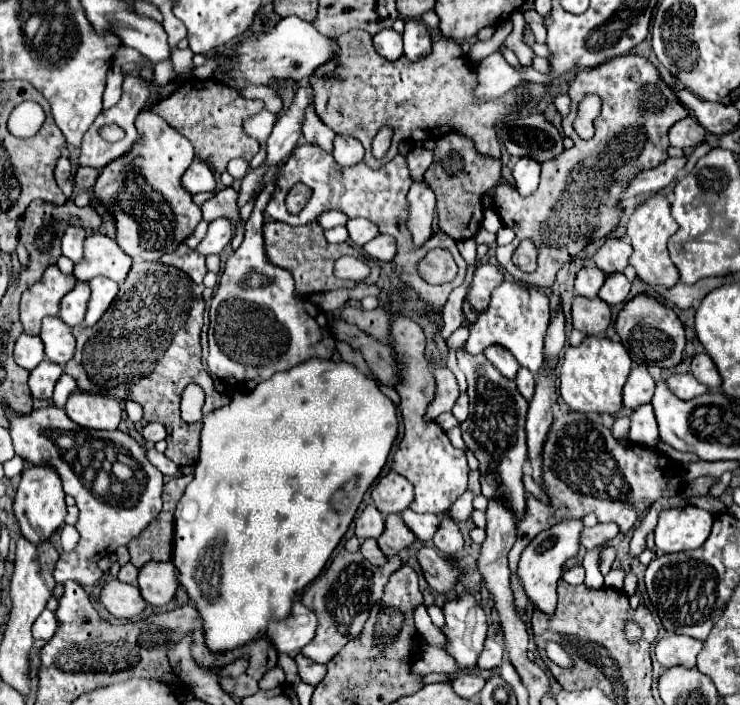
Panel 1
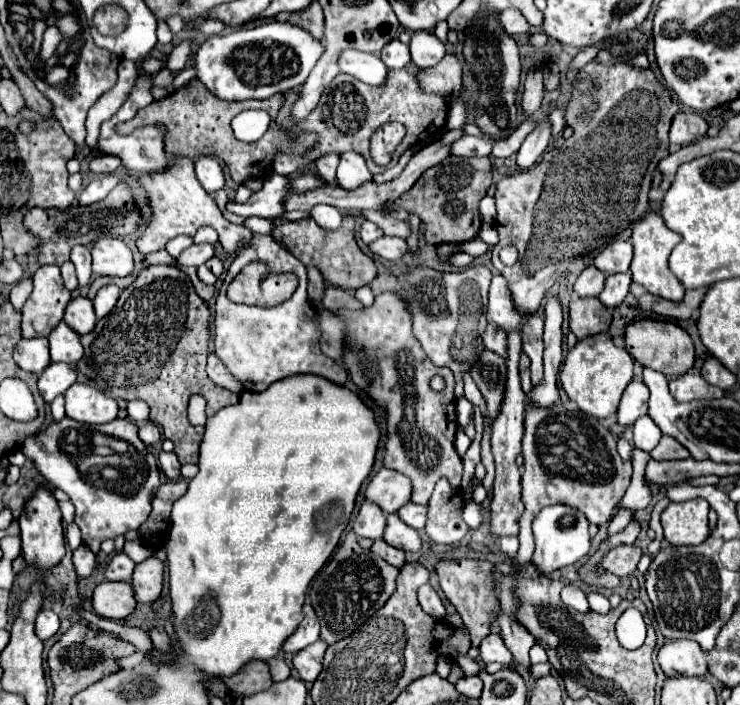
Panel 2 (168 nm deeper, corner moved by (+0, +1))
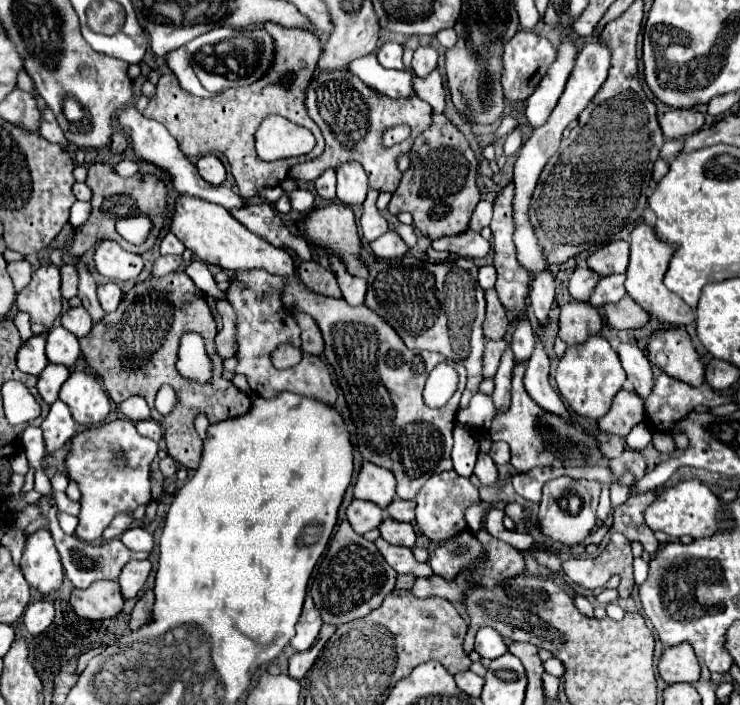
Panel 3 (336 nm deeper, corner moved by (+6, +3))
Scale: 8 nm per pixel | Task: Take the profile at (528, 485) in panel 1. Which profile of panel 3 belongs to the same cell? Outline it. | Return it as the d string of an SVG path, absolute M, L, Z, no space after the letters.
M494 442L492 448L490 448L490 458L498 464L498 466L504 466L510 462L512 454L510 454L510 448L504 444L504 442Z

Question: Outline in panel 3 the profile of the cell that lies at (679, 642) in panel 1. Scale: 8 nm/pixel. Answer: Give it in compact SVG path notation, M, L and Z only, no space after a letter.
M676 644L666 646L660 662L658 662L658 674L666 684L676 682L698 682L700 680L700 664L690 644Z

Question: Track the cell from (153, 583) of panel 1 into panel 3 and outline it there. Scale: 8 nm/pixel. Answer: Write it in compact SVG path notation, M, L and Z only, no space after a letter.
M148 560L128 562L128 566L124 566L124 570L120 574L120 580L118 580L120 588L122 588L122 596L126 600L136 598L142 592L144 584L148 580L148 574L150 574L150 562Z

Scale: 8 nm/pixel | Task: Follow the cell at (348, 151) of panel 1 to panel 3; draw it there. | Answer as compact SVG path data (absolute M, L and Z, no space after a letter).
M344 162L336 168L338 174L338 192L336 196L340 202L356 206L366 200L368 192L368 178L364 174L364 168L360 168L358 162Z

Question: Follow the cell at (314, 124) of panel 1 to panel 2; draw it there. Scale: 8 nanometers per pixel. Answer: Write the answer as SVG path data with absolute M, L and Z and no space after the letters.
M336 154L322 156L316 162L316 170L318 170L318 174L320 174L320 178L322 178L324 184L336 182L336 168L338 168L338 156Z

